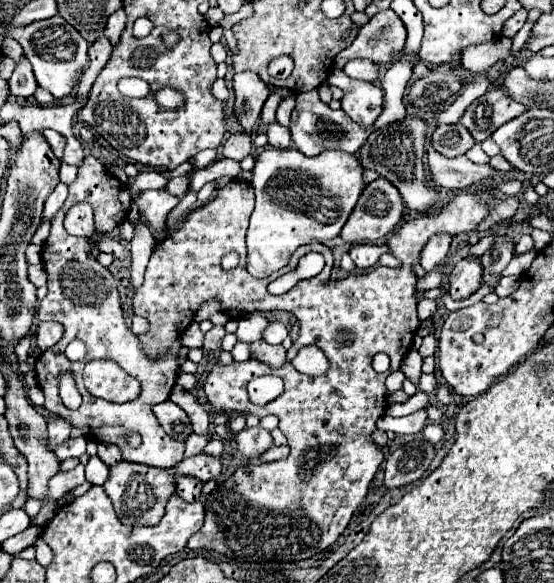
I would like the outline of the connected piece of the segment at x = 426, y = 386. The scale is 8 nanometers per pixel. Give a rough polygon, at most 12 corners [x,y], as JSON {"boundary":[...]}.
{"boundary":[[421,372],[417,386],[431,394],[439,386],[435,374]]}

